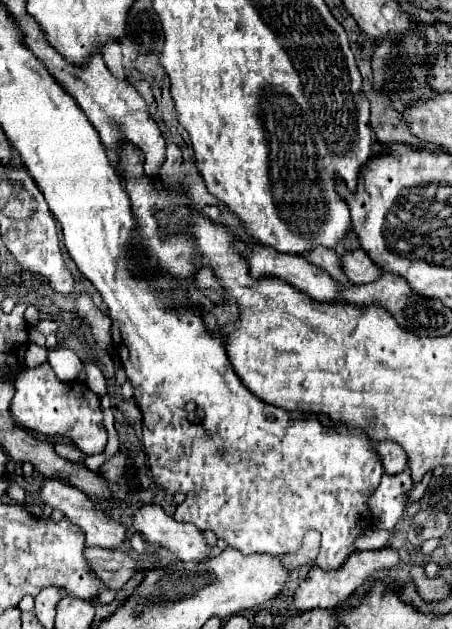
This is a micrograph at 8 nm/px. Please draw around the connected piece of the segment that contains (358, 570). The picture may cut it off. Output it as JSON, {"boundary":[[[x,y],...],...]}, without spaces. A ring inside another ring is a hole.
{"boundary":[[[382,548],[382,550],[370,550],[370,552],[352,552],[348,560],[344,560],[344,566],[336,570],[324,570],[324,568],[312,568],[306,576],[306,580],[298,586],[294,594],[294,604],[298,612],[308,612],[314,608],[330,608],[336,606],[338,602],[346,600],[366,578],[372,578],[380,570],[390,570],[398,564],[398,552],[392,548]]]}

